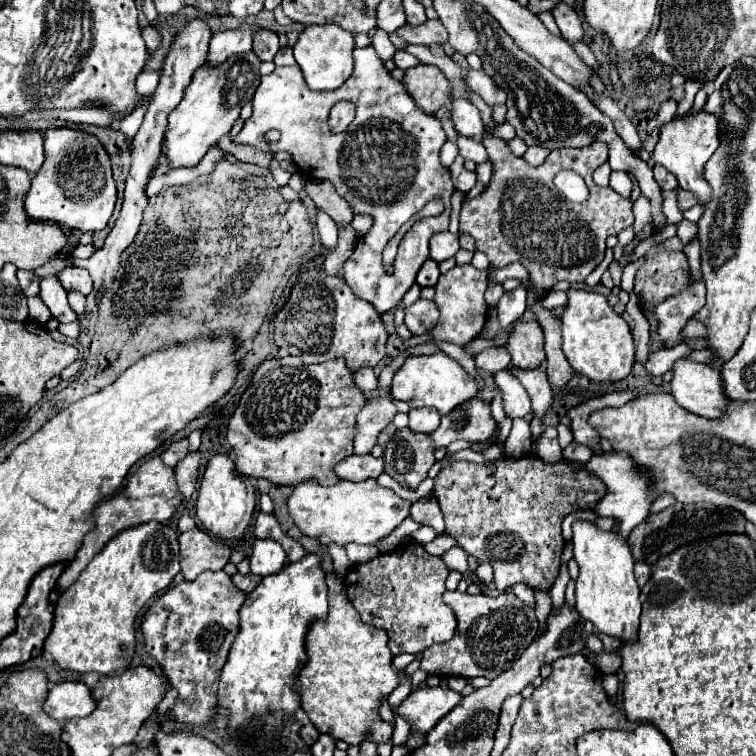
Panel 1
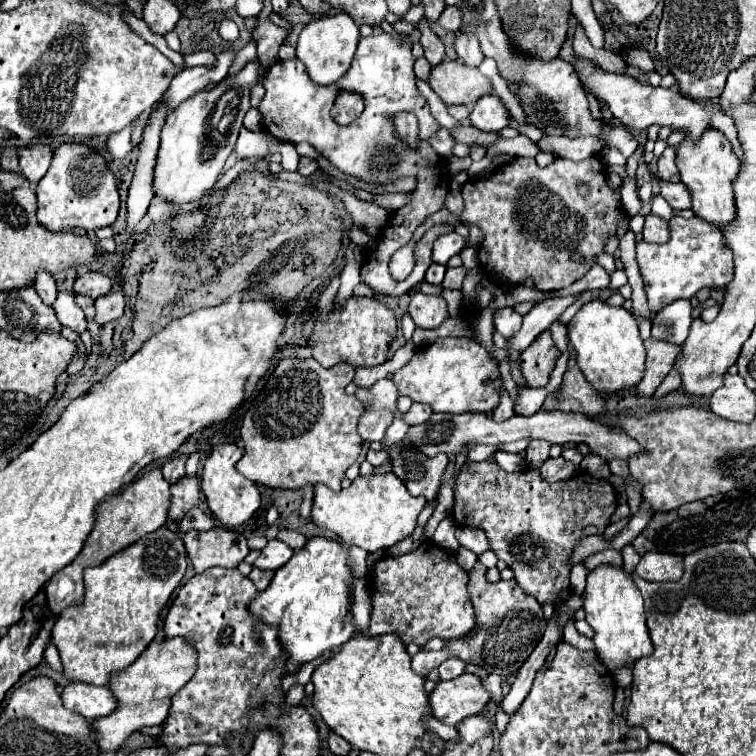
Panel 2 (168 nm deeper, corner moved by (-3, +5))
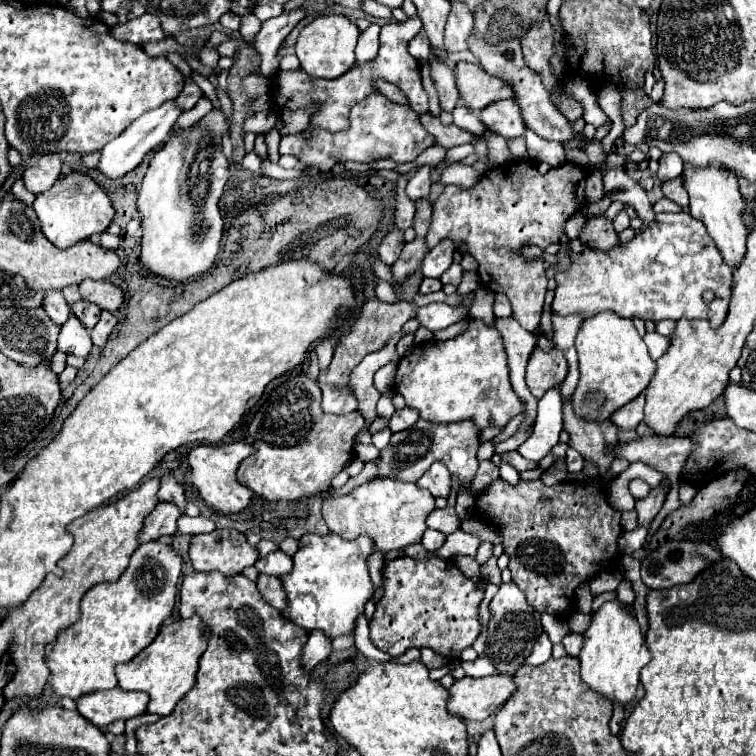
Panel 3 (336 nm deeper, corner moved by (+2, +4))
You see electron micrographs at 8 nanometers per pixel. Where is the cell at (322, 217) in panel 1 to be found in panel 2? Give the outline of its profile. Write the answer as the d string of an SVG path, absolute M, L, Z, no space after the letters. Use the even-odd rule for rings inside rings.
M352 249L346 253L346 267L344 267L344 271L342 271L342 275L340 275L340 287L338 287L338 293L336 293L336 305L338 307L342 307L346 301L348 301L348 297L352 295L352 291L354 291L354 287L362 281L360 279L360 269L358 269L358 265L354 263L354 253L352 253Z

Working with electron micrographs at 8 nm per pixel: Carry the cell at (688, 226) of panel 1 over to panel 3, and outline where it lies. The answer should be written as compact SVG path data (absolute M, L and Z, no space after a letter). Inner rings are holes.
M689 212L657 214L655 224L625 246L613 248L611 252L585 248L583 254L571 254L571 258L571 268L555 276L557 288L551 312L557 316L581 312L589 318L611 310L623 318L641 320L679 320L681 316L707 318L713 328L727 316L733 268L725 264L711 236L707 240L707 228L691 218ZM705 290L713 290L717 296L710 304L701 298Z

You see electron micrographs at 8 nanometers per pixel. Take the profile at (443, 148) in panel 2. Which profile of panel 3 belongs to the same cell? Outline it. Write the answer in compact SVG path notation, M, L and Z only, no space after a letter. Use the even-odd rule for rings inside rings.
M377 92L367 96L367 100L355 104L351 108L349 120L351 120L351 126L345 134L333 136L323 130L309 128L305 134L281 136L279 154L293 154L299 160L303 160L307 168L329 172L337 160L369 162L379 158L391 158L397 164L413 162L425 148L435 144L435 138L423 128L417 114L409 106L395 104Z

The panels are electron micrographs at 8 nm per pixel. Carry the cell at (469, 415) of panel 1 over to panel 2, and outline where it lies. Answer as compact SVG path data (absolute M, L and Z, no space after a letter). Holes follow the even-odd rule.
M540 409L536 415L529 417L513 415L502 423L492 421L492 417L488 417L488 415L472 415L472 413L450 415L450 421L446 421L446 415L434 413L432 419L428 419L428 423L414 425L408 429L406 445L418 449L426 457L434 457L438 453L458 455L464 447L472 447L478 443L500 445L500 443L509 443L526 438L552 439L552 443L558 443L558 445L562 445L566 441L574 441L576 445L586 443L590 447L590 451L600 455L606 463L612 459L628 461L632 455L644 451L640 447L640 443L636 443L632 437L624 435L624 431L620 431L618 427L610 427L606 423L592 421L580 413L562 413L562 411L544 411L544 409Z

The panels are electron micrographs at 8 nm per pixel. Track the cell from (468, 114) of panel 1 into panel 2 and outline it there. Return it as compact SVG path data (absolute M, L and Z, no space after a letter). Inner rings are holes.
M486 95L474 103L470 113L470 123L480 131L500 131L510 125L510 113L502 99L496 95Z

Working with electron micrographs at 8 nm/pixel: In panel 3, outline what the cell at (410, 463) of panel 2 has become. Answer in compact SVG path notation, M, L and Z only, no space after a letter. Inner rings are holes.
M439 460L433 462L431 468L417 480L417 486L429 490L433 496L447 498L451 492L451 478L449 478L447 466L441 464Z

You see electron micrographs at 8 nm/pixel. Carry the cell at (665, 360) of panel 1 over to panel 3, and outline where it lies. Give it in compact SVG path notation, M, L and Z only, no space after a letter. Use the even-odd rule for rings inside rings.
M641 392L635 400L631 400L631 404L619 408L611 416L611 420L619 428L637 428L637 424L643 420L643 408L645 408L645 392Z

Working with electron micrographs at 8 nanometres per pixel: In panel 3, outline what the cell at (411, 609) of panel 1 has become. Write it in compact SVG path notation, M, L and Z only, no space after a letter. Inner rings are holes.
M409 556L393 558L383 570L383 598L377 602L369 622L371 642L389 656L401 656L407 648L431 648L437 654L459 660L463 648L477 638L481 590L465 578L451 560L415 560Z

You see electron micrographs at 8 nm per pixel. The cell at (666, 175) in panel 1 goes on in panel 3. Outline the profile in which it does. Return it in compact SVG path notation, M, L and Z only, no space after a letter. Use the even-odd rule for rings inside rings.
M663 154L659 158L659 172L657 178L661 182L673 180L675 176L679 176L679 172L683 172L683 160L677 154Z

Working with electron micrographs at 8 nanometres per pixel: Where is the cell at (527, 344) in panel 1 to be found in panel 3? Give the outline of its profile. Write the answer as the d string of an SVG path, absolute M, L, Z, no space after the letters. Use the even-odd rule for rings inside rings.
M535 346L527 364L527 386L535 398L541 398L549 388L561 384L567 376L567 360L563 352L553 346L549 352Z

